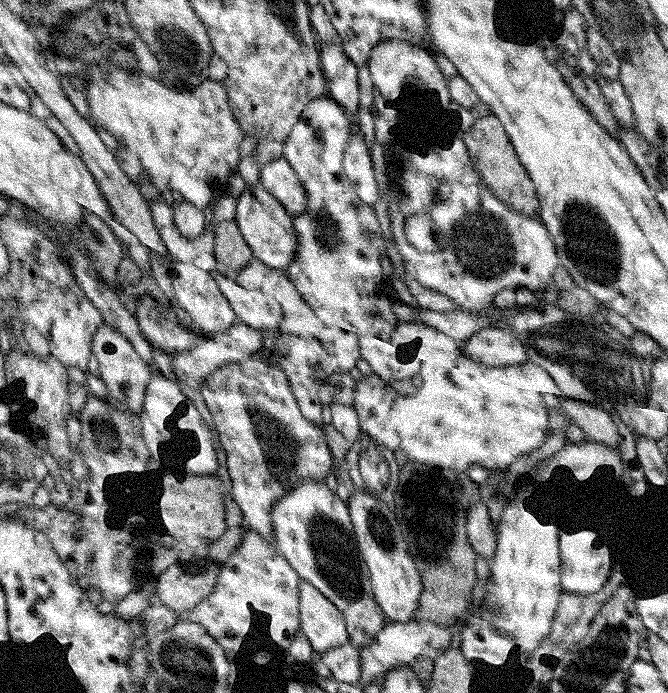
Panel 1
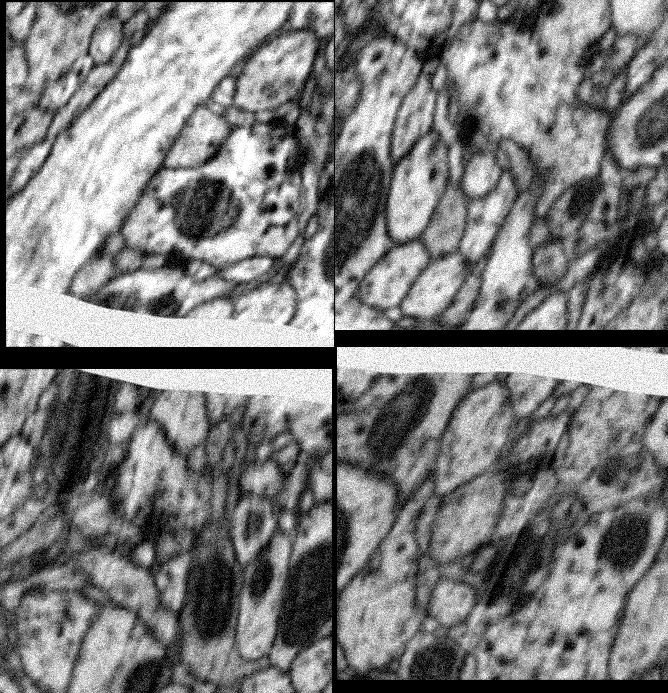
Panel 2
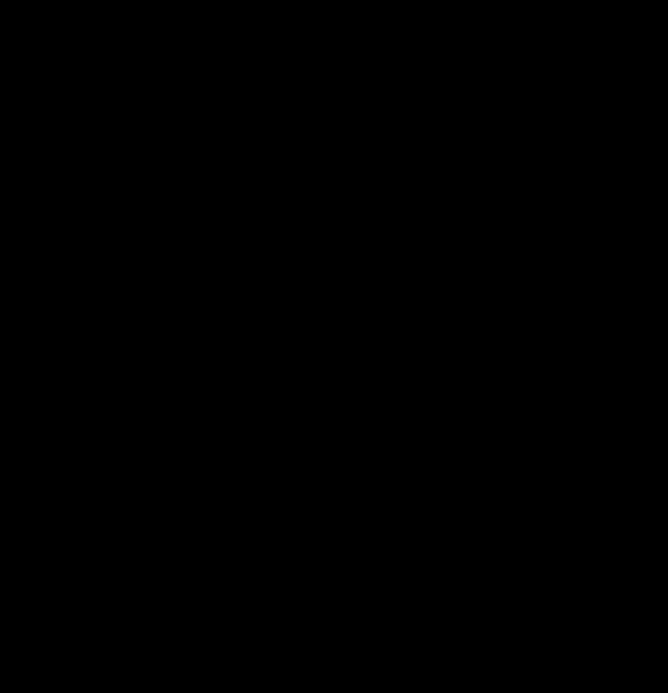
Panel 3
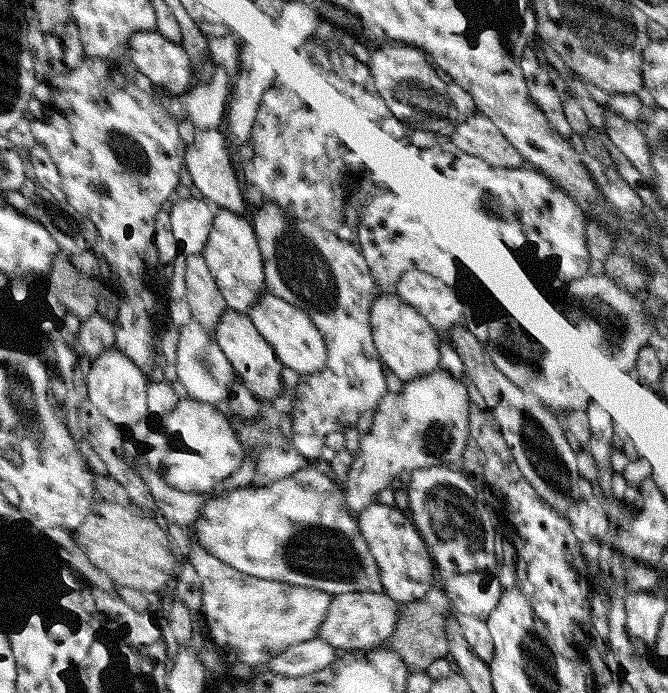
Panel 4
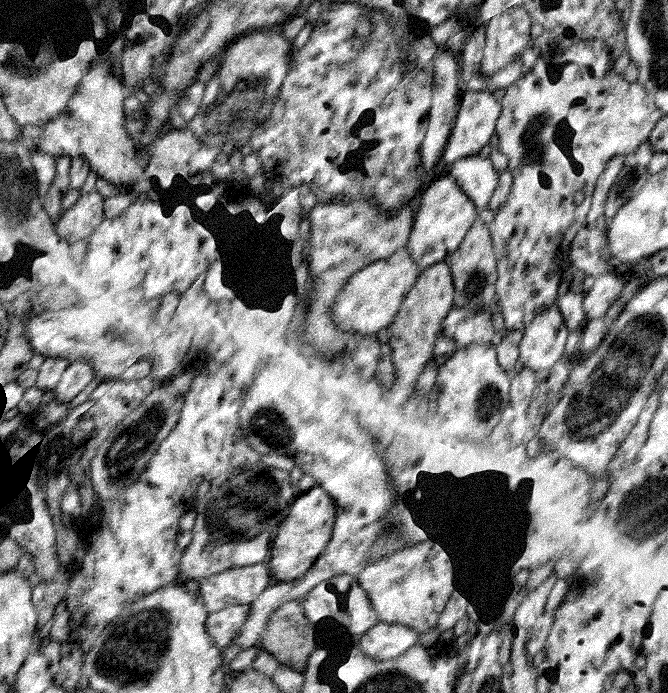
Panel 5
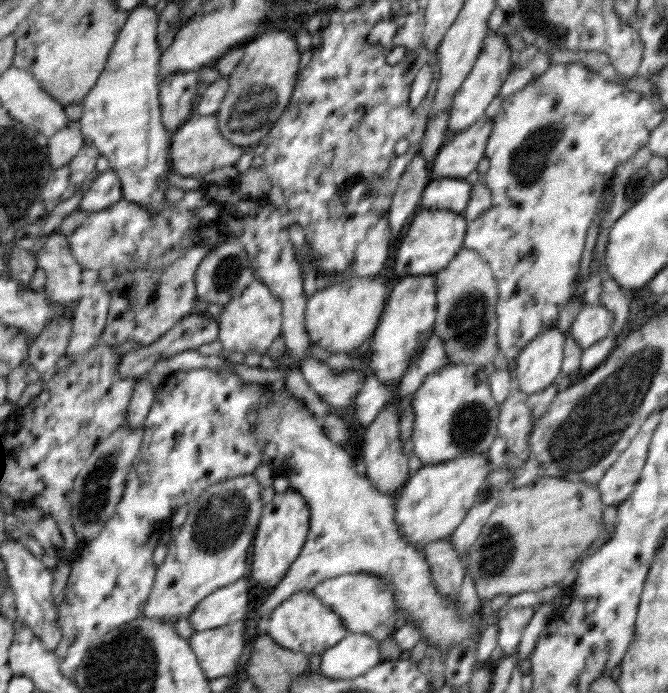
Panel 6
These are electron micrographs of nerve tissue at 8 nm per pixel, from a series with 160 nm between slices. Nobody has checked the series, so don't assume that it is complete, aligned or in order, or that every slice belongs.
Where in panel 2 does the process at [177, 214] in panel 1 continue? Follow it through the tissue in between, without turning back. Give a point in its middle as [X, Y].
[483, 173]

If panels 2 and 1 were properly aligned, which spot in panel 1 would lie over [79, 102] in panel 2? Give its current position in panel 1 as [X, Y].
[621, 143]

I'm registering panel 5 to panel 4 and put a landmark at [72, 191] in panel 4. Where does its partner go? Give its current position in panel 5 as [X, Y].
[595, 168]

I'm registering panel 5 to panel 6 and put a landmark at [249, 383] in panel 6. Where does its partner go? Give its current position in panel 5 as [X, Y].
[274, 375]

